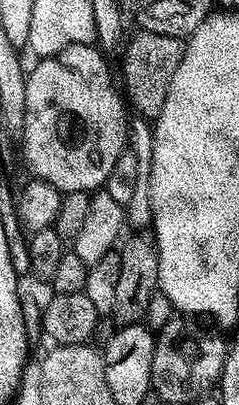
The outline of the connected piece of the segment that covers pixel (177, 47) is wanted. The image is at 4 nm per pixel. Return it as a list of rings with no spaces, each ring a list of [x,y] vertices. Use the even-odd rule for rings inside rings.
[[[142,28],[140,32],[133,38],[130,36],[120,50],[122,53],[119,85],[123,90],[124,100],[128,102],[136,116],[156,119],[159,111],[163,111],[167,87],[171,87],[171,75],[175,75],[175,67],[179,67],[179,59],[183,59],[185,46],[180,37],[153,33],[147,28]]]

